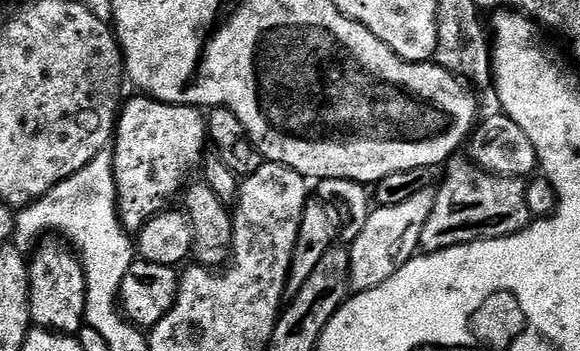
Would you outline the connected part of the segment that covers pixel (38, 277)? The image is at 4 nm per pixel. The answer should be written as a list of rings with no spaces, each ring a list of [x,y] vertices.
[[[56,236],[41,241],[28,262],[28,287],[33,327],[52,330],[55,334],[79,335],[86,324],[86,272],[80,255],[67,241]]]

